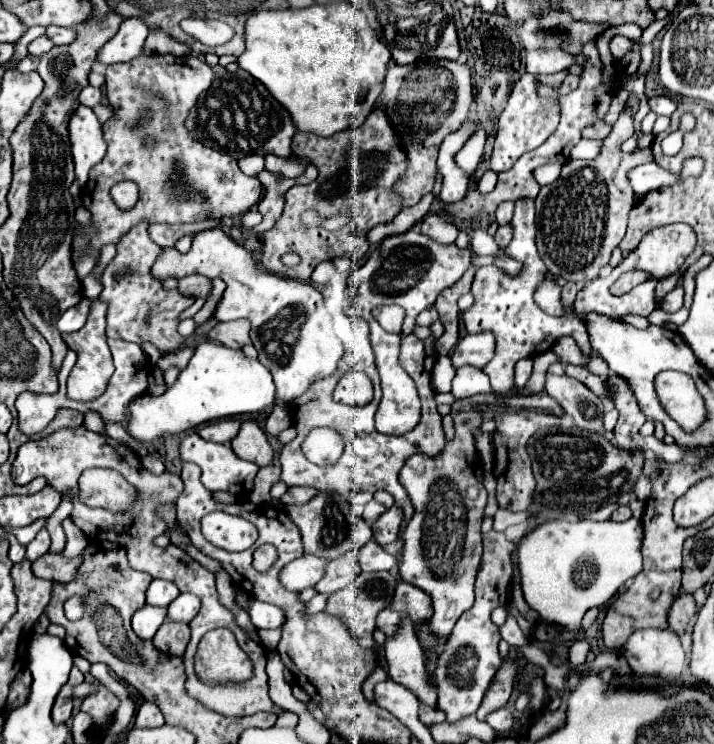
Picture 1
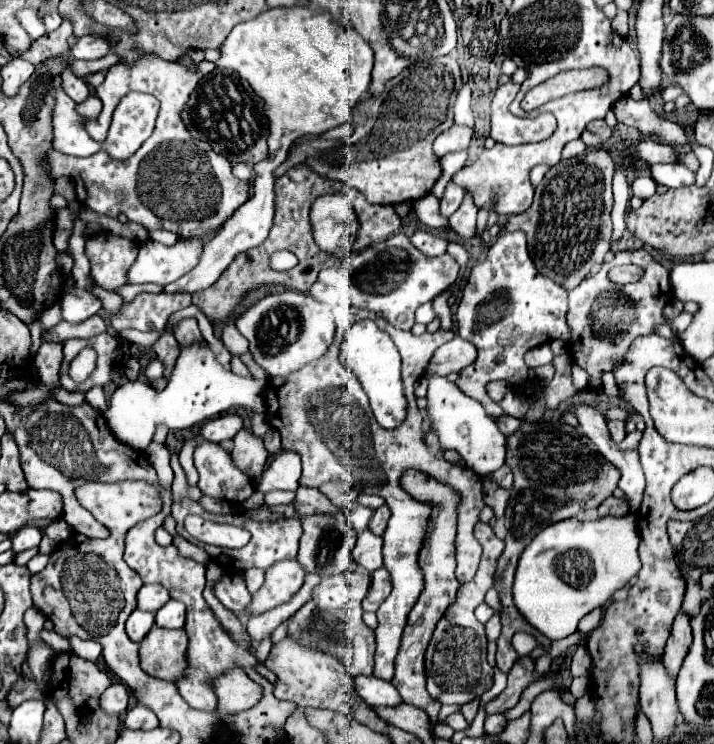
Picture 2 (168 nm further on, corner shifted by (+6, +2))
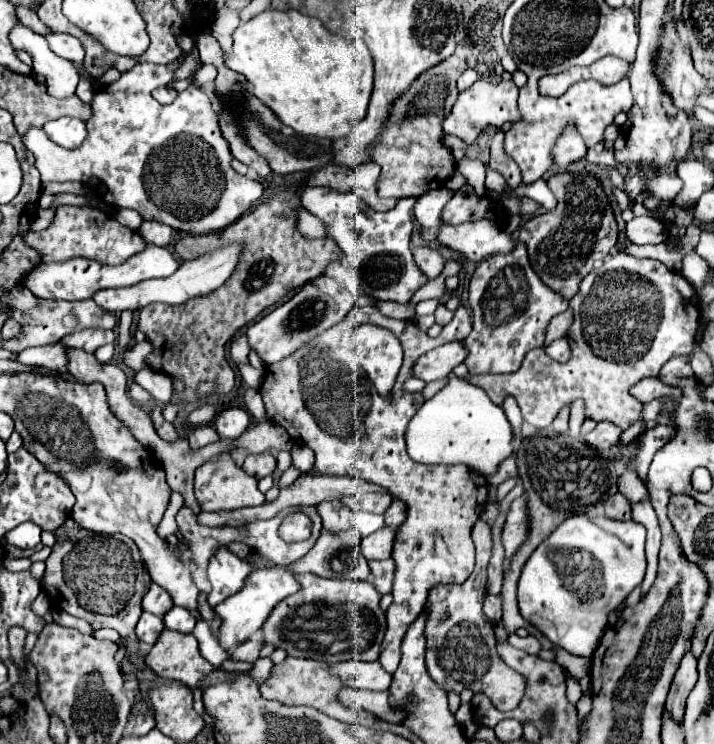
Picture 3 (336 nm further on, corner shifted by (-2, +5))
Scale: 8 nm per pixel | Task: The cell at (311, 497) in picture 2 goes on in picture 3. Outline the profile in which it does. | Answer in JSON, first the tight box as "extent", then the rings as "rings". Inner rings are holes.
{"extent":[316,501,352,533],"rings":[[[324,501],[316,505],[318,515],[322,517],[322,525],[330,529],[332,533],[338,533],[342,529],[350,529],[352,511],[342,501]]]}

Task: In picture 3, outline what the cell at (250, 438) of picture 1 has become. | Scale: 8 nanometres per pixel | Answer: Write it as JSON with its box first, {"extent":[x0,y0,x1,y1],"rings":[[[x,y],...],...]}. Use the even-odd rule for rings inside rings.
{"extent":[244,451,276,479],"rings":[[[264,451],[258,455],[248,455],[244,461],[244,471],[254,475],[256,479],[270,475],[274,469],[276,469],[276,457],[270,451]]]}

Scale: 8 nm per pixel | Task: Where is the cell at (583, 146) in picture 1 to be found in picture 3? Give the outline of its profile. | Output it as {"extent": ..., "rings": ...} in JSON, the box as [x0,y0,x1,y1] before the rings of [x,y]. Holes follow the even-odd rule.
{"extent":[554,129,588,167],"rings":[[[572,129],[566,131],[560,139],[558,145],[554,147],[554,161],[558,167],[566,167],[576,159],[582,159],[586,155],[588,147],[584,145],[582,137],[578,137],[578,133],[574,133]]]}

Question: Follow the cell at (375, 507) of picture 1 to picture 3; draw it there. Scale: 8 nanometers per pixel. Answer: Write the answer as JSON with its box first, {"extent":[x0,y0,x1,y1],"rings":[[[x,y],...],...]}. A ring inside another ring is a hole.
{"extent":[358,513,384,537],"rings":[[[362,513],[360,519],[362,519],[362,521],[360,521],[360,525],[358,525],[358,531],[360,531],[362,537],[366,537],[366,535],[370,535],[370,533],[374,533],[374,531],[378,531],[378,529],[384,527],[384,517],[382,517],[382,515]]]}

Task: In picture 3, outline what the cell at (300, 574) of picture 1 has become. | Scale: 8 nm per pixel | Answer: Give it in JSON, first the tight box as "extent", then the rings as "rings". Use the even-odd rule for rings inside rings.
{"extent":[214,567,300,651],"rings":[[[266,567],[260,571],[254,571],[248,575],[246,585],[242,591],[238,591],[238,595],[228,597],[226,601],[222,601],[220,605],[214,607],[214,611],[220,615],[222,619],[222,631],[218,633],[218,643],[230,651],[232,647],[240,645],[242,641],[246,641],[250,635],[254,635],[258,629],[262,629],[262,625],[266,623],[268,615],[272,613],[272,609],[286,597],[294,595],[300,591],[300,585],[296,581],[296,573],[286,569],[286,567]]]}

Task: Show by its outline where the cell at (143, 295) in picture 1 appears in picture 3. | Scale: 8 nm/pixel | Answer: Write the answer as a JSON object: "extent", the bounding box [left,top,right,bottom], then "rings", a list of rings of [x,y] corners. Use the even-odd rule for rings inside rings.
{"extent":[26,205,146,265],"rings":[[[62,205],[56,211],[54,223],[44,229],[44,231],[28,231],[26,239],[34,249],[42,251],[44,263],[50,261],[68,261],[74,257],[84,257],[98,261],[102,265],[122,265],[126,259],[132,255],[140,253],[146,247],[146,241],[138,231],[132,231],[124,225],[120,225],[112,215],[100,211],[100,209],[90,209],[90,207],[72,207],[72,205]]]}

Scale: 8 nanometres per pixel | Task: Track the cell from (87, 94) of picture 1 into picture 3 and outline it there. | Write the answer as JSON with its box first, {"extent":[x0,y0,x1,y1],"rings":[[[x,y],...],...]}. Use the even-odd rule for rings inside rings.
{"extent":[76,77,94,103],"rings":[[[82,77],[80,83],[78,83],[78,89],[76,89],[76,95],[84,101],[84,103],[90,103],[92,97],[94,97],[94,85],[92,85],[92,79],[90,77]]]}

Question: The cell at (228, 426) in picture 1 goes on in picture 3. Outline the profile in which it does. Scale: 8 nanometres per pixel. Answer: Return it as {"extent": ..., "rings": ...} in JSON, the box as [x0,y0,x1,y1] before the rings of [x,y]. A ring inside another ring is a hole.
{"extent":[214,407,250,439],"rings":[[[238,407],[224,409],[214,421],[220,439],[236,439],[248,429],[248,425],[250,425],[250,415]]]}

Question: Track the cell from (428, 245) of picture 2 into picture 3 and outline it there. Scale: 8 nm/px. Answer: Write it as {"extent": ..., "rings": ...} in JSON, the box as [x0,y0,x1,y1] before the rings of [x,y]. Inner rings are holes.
{"extent":[414,245,444,277],"rings":[[[420,245],[420,247],[414,247],[414,259],[418,263],[418,267],[430,277],[438,277],[444,269],[444,257],[438,249],[434,247],[428,247],[428,245]]]}

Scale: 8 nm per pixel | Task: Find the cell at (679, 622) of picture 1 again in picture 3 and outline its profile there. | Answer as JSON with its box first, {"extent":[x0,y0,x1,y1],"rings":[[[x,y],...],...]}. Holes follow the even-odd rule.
{"extent":[666,651,696,721],"rings":[[[686,651],[680,667],[672,679],[670,691],[668,691],[668,699],[666,699],[666,711],[670,715],[674,715],[674,721],[682,721],[684,715],[684,705],[686,705],[686,697],[690,693],[690,689],[696,683],[696,657],[692,651]]]}

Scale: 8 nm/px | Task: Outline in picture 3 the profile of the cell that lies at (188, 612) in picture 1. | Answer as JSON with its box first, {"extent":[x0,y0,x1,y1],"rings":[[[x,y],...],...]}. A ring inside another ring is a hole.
{"extent":[164,607,196,633],"rings":[[[172,607],[166,615],[164,615],[164,625],[166,629],[172,631],[182,631],[182,633],[190,633],[196,625],[196,615],[184,607]]]}

